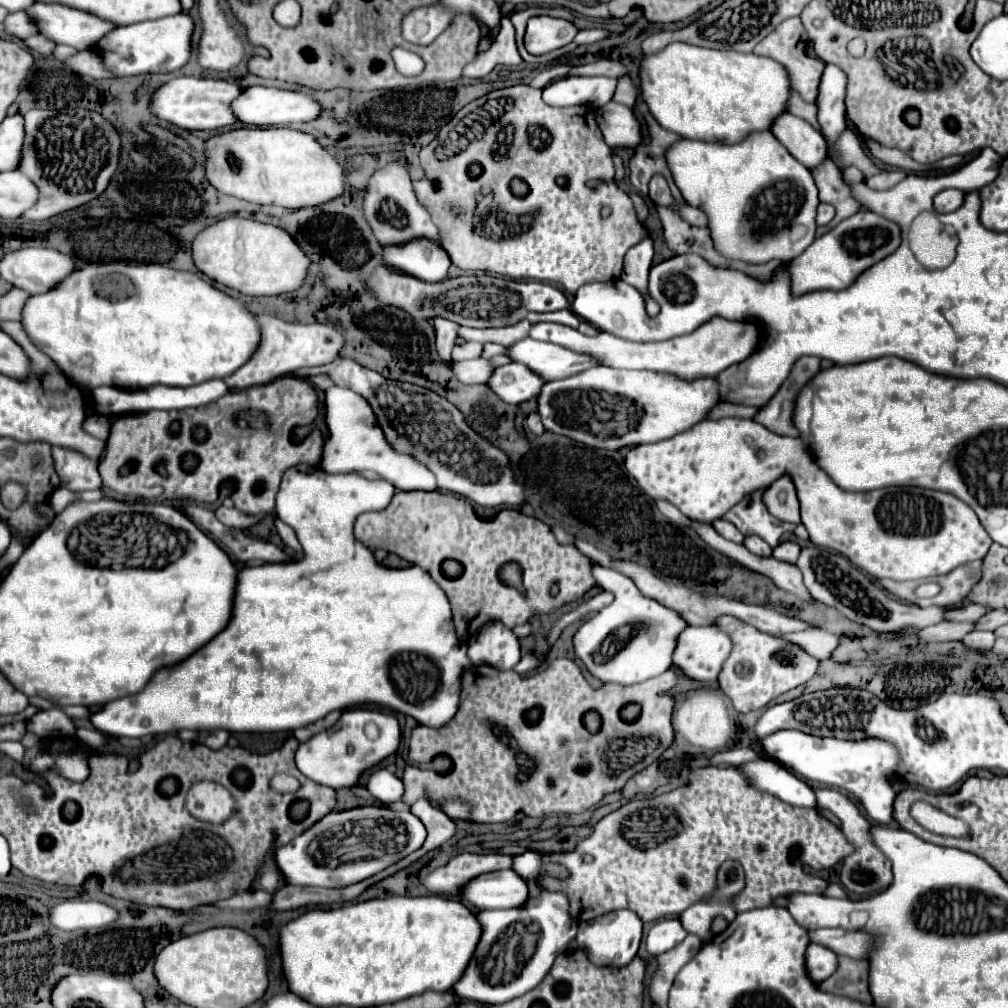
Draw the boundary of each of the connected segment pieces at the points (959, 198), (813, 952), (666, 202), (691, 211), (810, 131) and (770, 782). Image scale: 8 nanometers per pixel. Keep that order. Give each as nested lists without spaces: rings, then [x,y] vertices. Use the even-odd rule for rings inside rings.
[[[942,190],[940,194],[934,196],[934,210],[940,214],[954,212],[962,206],[964,202],[964,192],[962,190]]]
[[[812,942],[808,944],[808,950],[806,950],[806,966],[808,966],[810,978],[818,984],[830,978],[830,974],[834,974],[834,970],[838,968],[838,956],[830,948]]]
[[[656,174],[650,180],[650,194],[648,196],[654,204],[660,204],[660,206],[670,206],[674,202],[672,194],[670,194],[670,188],[668,188],[668,182],[662,174]]]
[[[682,206],[682,208],[680,208],[680,216],[682,216],[686,222],[690,222],[692,226],[708,226],[706,214],[704,214],[702,210],[698,210],[698,208]]]
[[[790,112],[776,118],[772,134],[786,146],[786,150],[808,170],[818,166],[828,156],[824,136],[814,130],[806,120],[792,116]]]
[[[760,758],[748,764],[742,764],[740,770],[748,776],[748,780],[758,786],[758,790],[778,796],[780,800],[794,806],[810,806],[816,808],[816,796],[812,788],[788,772],[784,766],[770,758]]]

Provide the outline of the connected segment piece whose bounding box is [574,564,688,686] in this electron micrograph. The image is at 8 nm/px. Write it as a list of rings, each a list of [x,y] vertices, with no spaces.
[[[594,564],[592,572],[598,586],[614,594],[614,602],[596,612],[576,632],[576,656],[602,682],[614,682],[624,686],[638,684],[666,672],[672,666],[676,638],[688,626],[686,620],[676,610],[668,610],[660,602],[654,602],[652,598],[638,592],[628,576],[618,574],[616,570],[606,570],[598,564]]]

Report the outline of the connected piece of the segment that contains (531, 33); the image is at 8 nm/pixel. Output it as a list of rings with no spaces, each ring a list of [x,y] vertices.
[[[534,16],[528,20],[524,44],[530,54],[540,56],[570,44],[576,34],[578,28],[568,20],[560,20],[552,16]]]

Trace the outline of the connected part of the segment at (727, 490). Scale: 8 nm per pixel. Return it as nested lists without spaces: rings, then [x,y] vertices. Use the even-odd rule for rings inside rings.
[[[720,418],[704,420],[694,428],[656,442],[634,446],[626,455],[624,469],[638,482],[638,487],[650,498],[662,498],[672,502],[684,516],[712,522],[724,516],[736,502],[740,502],[750,490],[768,488],[782,474],[790,474],[798,490],[802,524],[810,534],[810,542],[822,550],[834,550],[846,556],[854,566],[870,574],[872,578],[892,580],[922,580],[948,574],[960,564],[982,560],[992,544],[978,516],[962,500],[946,492],[926,488],[880,488],[872,492],[844,492],[838,488],[828,474],[814,462],[810,448],[802,438],[786,438],[766,430],[762,424],[744,418]]]

